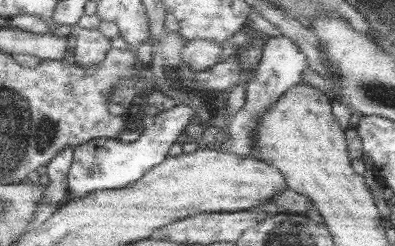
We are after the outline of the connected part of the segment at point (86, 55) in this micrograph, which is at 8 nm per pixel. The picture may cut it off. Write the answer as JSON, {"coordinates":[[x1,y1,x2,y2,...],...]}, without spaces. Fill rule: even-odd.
{"coordinates":[[79,24,73,26,73,34,78,40,73,59,79,66,91,68,106,62,107,55,112,49,111,38,103,36,99,28,85,29]]}

